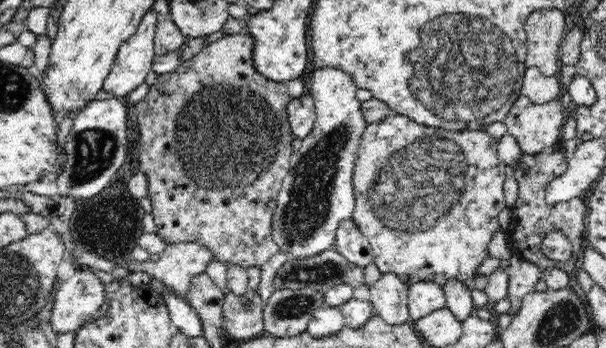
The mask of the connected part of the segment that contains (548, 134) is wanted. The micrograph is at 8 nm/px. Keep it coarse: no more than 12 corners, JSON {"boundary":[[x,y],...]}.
{"boundary":[[520,95],[504,124],[525,155],[560,147],[567,114],[559,97]]}

